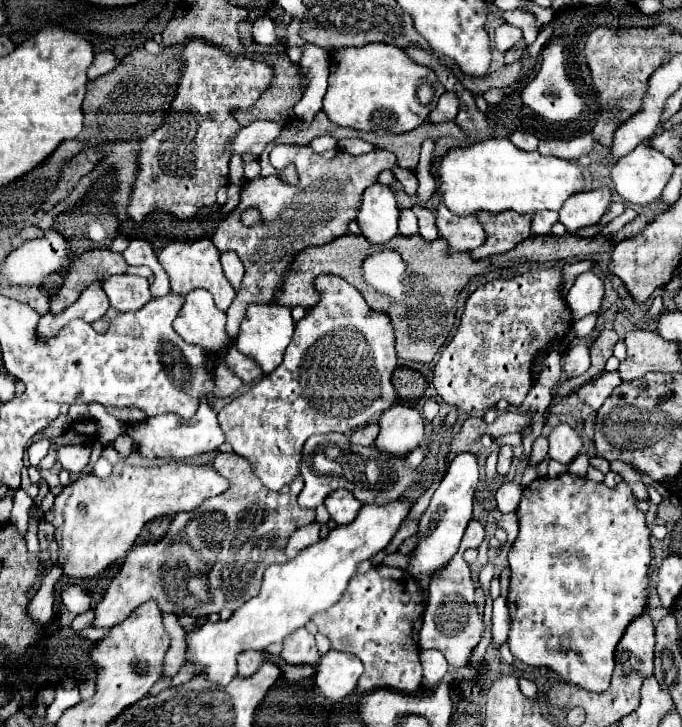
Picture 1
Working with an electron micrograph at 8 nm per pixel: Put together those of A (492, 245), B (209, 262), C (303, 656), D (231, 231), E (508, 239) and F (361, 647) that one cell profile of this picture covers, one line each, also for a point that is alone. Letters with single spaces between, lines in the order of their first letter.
A E
B
C
D
F

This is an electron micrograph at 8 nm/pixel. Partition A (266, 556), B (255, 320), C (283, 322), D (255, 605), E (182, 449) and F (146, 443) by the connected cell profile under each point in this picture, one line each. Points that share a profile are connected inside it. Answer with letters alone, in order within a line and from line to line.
A
B C
D
E F

